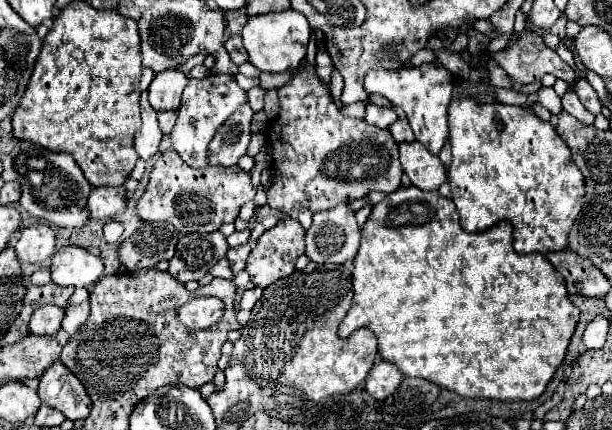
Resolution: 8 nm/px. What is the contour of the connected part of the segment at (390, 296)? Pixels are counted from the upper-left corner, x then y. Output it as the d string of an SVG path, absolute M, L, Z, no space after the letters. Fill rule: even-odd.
M416 186L408 188L398 188L398 192L388 194L382 202L374 204L370 218L362 226L362 242L360 250L354 258L354 272L352 272L352 286L354 286L354 300L352 306L346 314L346 318L340 322L338 336L346 338L350 336L356 328L370 328L376 338L378 338L378 350L384 360L396 364L404 376L418 376L426 378L440 388L448 388L458 392L460 396L466 398L492 398L492 400L534 400L538 398L548 382L554 378L558 366L564 362L570 338L576 330L578 324L578 308L572 304L568 292L566 292L566 282L554 266L538 252L534 254L518 254L513 248L512 225L508 221L502 221L497 225L479 233L468 233L462 230L456 214L456 206L450 198L440 196L438 192L424 192Z

